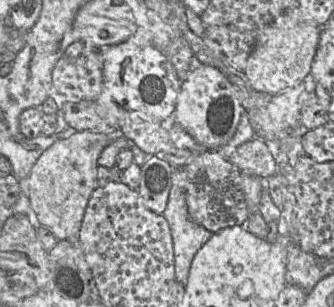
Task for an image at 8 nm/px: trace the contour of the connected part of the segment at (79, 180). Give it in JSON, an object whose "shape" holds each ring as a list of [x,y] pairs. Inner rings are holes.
{"shape":[[[76,130],[70,137],[58,140],[44,151],[33,166],[28,176],[31,207],[41,226],[49,228],[58,240],[78,236],[90,197],[97,187],[100,154],[110,143],[122,137],[124,136],[121,130],[110,133]]]}

